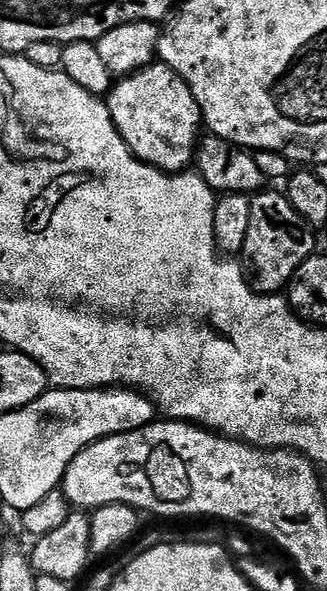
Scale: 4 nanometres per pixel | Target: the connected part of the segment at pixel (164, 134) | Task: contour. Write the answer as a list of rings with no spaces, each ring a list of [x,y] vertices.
[[[157,60],[138,72],[123,75],[108,91],[106,101],[122,140],[137,158],[169,174],[187,171],[193,165],[202,115],[194,92],[190,92],[186,80],[174,68]]]

